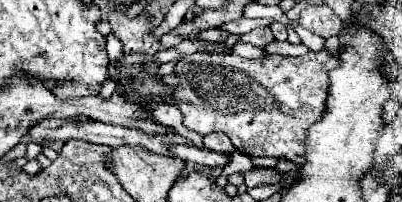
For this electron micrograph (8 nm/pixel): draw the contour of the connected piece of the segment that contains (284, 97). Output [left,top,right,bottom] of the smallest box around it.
[169,48,339,166]

